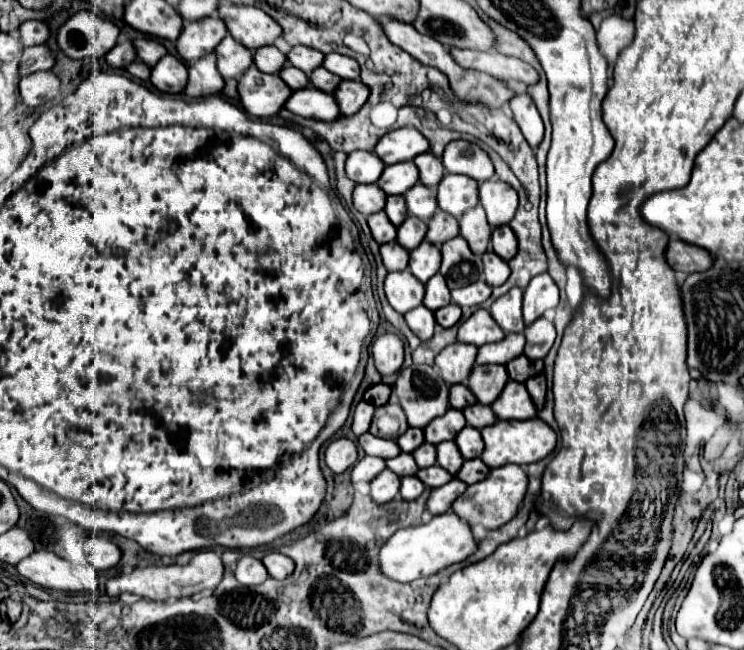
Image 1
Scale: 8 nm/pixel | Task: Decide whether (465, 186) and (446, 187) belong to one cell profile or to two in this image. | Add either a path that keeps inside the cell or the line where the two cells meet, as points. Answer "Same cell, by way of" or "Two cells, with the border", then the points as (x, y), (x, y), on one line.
Same cell, by way of (454, 182)

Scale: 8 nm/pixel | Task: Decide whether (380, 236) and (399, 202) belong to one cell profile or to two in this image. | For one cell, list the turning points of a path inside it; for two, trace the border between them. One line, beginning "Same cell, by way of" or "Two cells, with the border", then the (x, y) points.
Two cells, with the border (384, 210), (387, 214), (387, 217), (389, 218), (389, 221), (391, 221), (391, 223), (397, 228)

